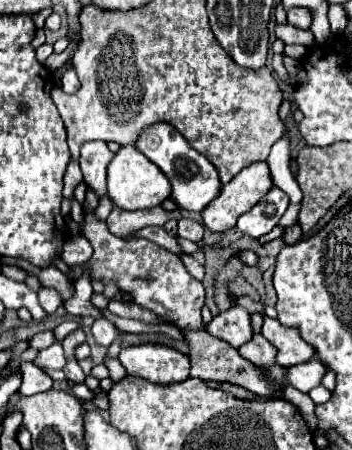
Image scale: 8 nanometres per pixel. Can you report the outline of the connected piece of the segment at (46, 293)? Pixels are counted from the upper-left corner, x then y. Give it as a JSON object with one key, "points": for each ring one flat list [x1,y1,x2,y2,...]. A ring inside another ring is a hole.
{"points":[[41,287,39,289,39,303,51,315,51,313,57,311,57,307,63,303,63,299,61,299,61,295,59,295,57,289,53,289,53,287]]}

